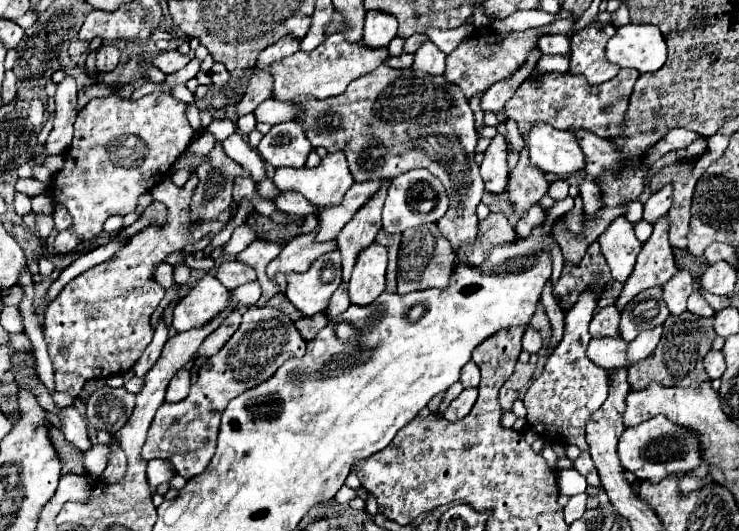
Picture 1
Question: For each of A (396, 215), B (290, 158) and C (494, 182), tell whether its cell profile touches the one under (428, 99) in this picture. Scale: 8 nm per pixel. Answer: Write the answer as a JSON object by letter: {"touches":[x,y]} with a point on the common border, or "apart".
{"A":{"touches":[434,176]},"B":{"touches":[304,133]},"C":{"touches":[482,178]}}

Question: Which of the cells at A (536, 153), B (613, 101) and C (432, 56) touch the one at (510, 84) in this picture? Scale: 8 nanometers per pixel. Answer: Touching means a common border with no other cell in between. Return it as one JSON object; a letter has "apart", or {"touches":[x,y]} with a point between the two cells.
{"A":"apart","B":{"touches":[514,93]},"C":"apart"}

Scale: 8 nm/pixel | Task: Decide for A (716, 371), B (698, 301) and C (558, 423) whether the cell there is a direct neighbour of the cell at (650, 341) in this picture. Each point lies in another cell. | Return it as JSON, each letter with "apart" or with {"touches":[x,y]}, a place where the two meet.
{"A":"apart","B":"apart","C":"apart"}

